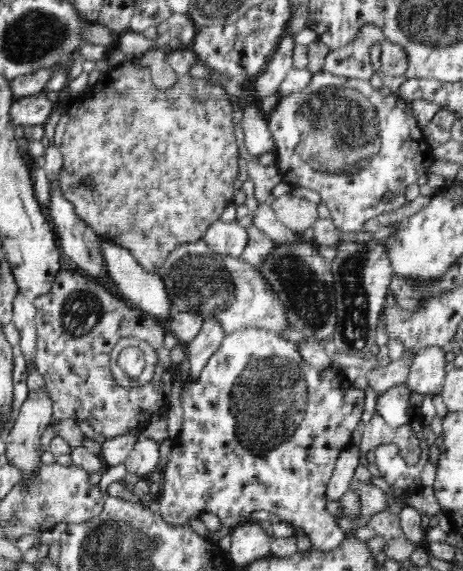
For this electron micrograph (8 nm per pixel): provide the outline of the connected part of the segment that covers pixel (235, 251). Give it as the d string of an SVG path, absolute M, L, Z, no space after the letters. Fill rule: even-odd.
M216 221L205 231L203 239L218 254L241 257L248 244L248 231L236 221Z

